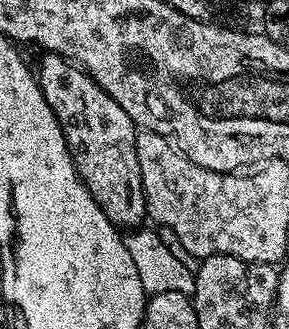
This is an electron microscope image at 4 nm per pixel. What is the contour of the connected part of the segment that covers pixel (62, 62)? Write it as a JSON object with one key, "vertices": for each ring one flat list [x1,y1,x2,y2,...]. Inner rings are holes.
{"vertices":[[46,52,43,57,38,68,36,64,38,85,48,106,52,106,52,114,56,114,56,118,60,122,70,157,76,166,79,178,84,182,88,194,92,194,96,206,100,206,100,210,104,210,106,217,115,226,122,230,137,229,147,219,148,213,144,186,140,178,140,160,136,158,138,132,134,120,83,68,62,56,57,56,54,52]]}

